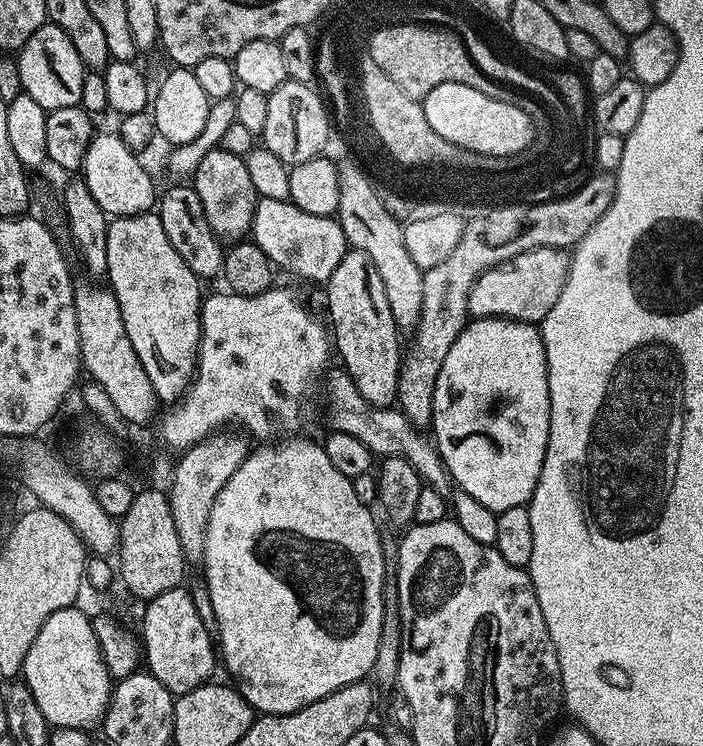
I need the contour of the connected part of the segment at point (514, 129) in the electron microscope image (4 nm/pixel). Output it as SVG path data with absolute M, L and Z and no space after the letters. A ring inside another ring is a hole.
M455 82L434 86L434 90L426 94L426 122L430 122L435 133L454 146L480 148L480 152L503 154L524 148L524 144L528 144L528 120L524 120L524 112L508 108L508 104L496 104L496 100L480 96L480 92L472 92L473 88L474 86L462 86Z

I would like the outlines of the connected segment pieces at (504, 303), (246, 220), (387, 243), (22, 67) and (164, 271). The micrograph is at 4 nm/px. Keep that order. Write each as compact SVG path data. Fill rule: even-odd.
M563 248L526 250L501 264L487 268L468 291L469 317L498 316L539 325L550 314L568 277L569 253Z
M224 147L210 150L206 158L202 158L194 177L194 187L198 198L202 198L202 210L206 210L206 220L210 222L217 236L236 242L249 235L252 226L252 211L258 199L254 190L254 182L250 182L250 174L246 171L244 157L230 154Z
M349 158L339 161L340 189L338 190L339 219L344 237L357 252L365 252L374 262L378 270L378 278L382 278L382 286L386 286L386 298L390 301L390 314L394 314L397 329L415 329L422 314L422 298L424 297L424 272L410 258L410 250L406 250L404 226L394 218L394 214L386 210L386 206L378 198L376 186L370 184L370 178L362 173Z
M46 22L38 30L34 30L34 34L30 34L30 42L26 42L26 46L20 49L15 62L23 95L34 98L34 102L38 102L38 106L42 106L45 112L79 104L86 69L82 58L78 58L78 50L74 50L74 42L66 38L66 30L62 30L57 24Z
M155 211L118 216L109 223L106 266L107 287L118 298L130 346L150 377L157 401L178 400L193 379L200 350L200 277L182 262Z

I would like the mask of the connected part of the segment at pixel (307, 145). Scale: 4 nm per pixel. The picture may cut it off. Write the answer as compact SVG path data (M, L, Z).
M287 79L282 86L278 86L278 90L268 93L262 144L270 150L270 154L278 154L278 158L282 158L282 162L289 166L321 155L328 144L330 112L325 97L314 89L312 84Z

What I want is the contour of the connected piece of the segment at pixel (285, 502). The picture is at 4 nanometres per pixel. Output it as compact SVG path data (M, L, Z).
M292 440L289 444L262 446L258 452L249 451L241 466L231 474L230 480L218 492L218 498L210 511L210 520L206 528L206 550L202 561L204 575L202 580L208 585L210 603L214 617L218 622L218 648L222 653L222 664L228 667L233 676L235 687L247 704L260 714L285 716L302 710L340 688L357 684L375 669L378 658L378 646L384 621L384 544L380 541L380 532L376 529L373 509L358 502L354 494L352 479L341 474L326 458L323 443L312 440Z

